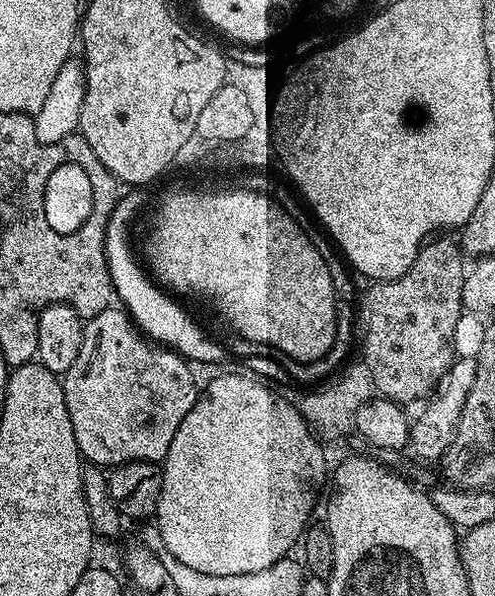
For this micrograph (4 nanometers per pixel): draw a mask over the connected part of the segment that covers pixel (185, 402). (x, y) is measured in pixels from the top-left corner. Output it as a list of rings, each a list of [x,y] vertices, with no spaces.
[[[117,305],[92,316],[83,325],[80,352],[61,384],[79,454],[87,463],[103,468],[115,468],[132,461],[160,464],[166,459],[168,448],[172,448],[176,428],[180,428],[184,416],[192,412],[200,393],[189,372],[189,361],[147,338],[126,310]]]

